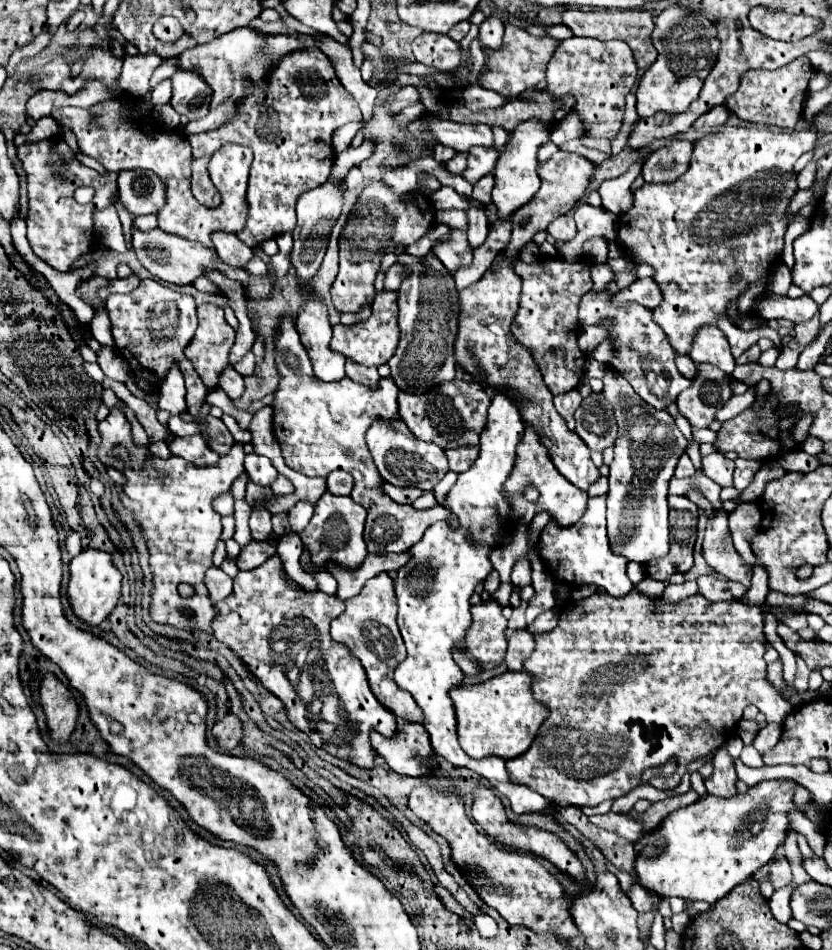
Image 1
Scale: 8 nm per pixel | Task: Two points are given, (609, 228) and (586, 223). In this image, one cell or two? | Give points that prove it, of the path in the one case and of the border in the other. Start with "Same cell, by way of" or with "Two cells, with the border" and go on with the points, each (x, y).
Same cell, by way of (598, 221)

